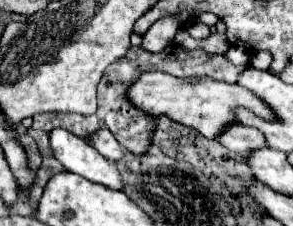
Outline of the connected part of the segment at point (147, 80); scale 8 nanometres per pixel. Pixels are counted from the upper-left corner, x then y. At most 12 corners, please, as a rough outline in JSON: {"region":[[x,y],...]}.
{"region":[[142,73],[128,99],[218,139],[238,107],[274,111],[236,83]]}

